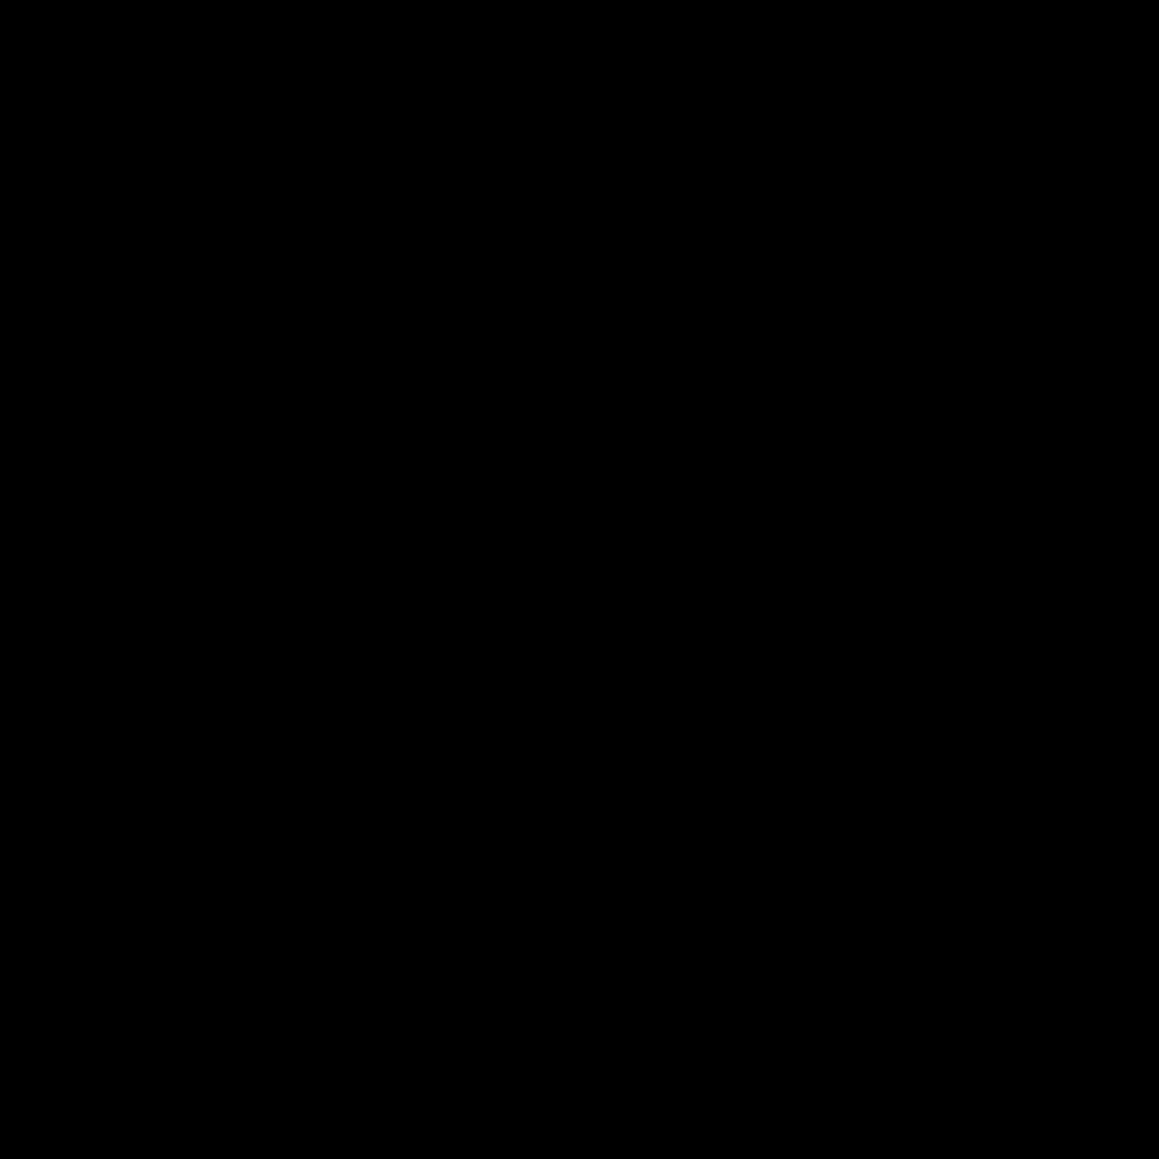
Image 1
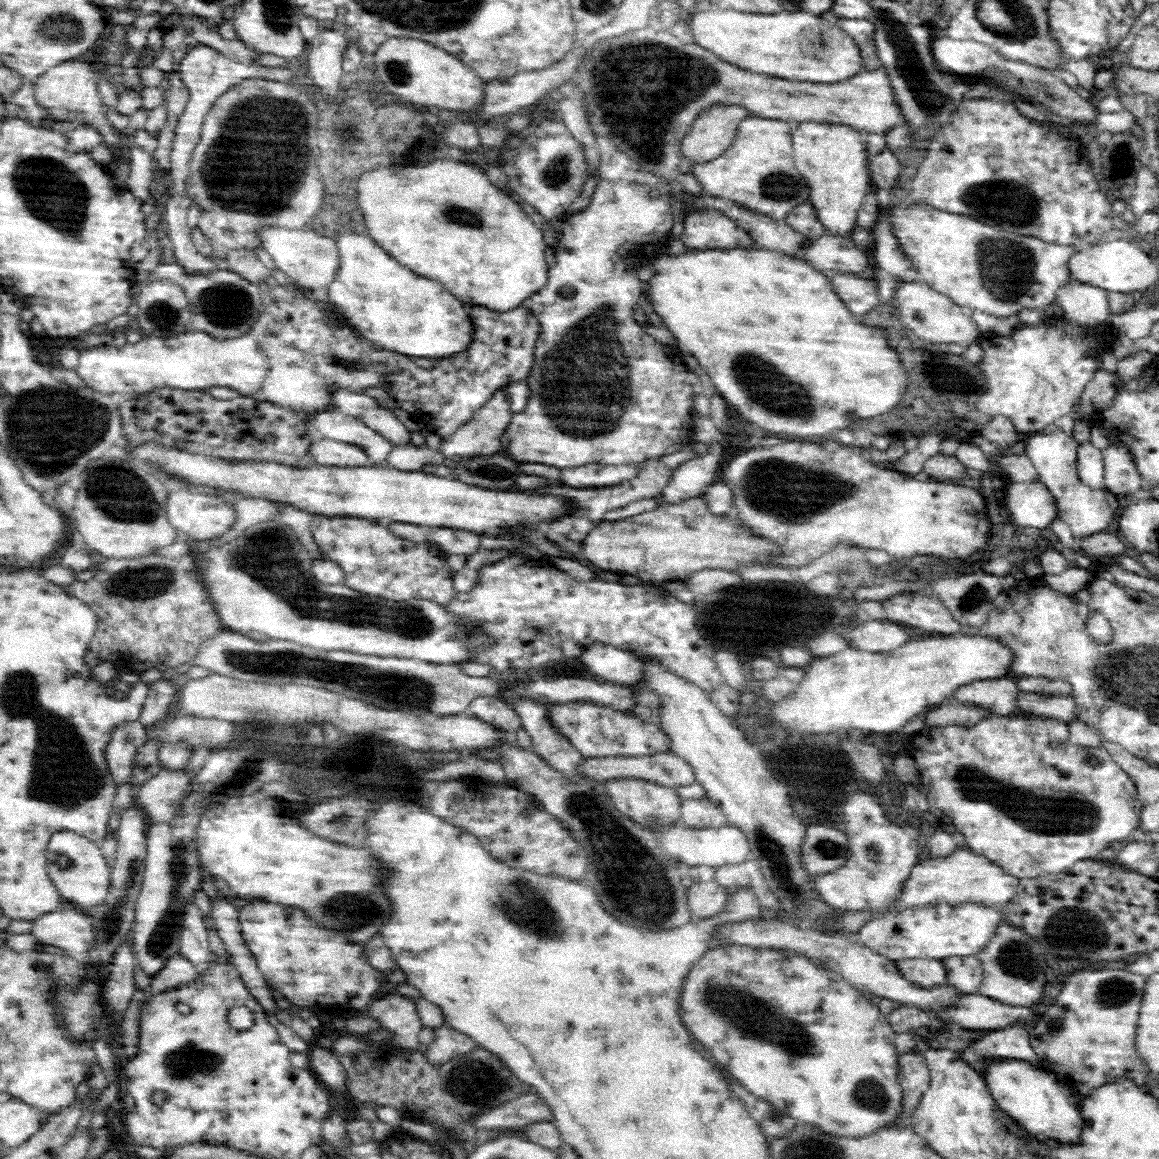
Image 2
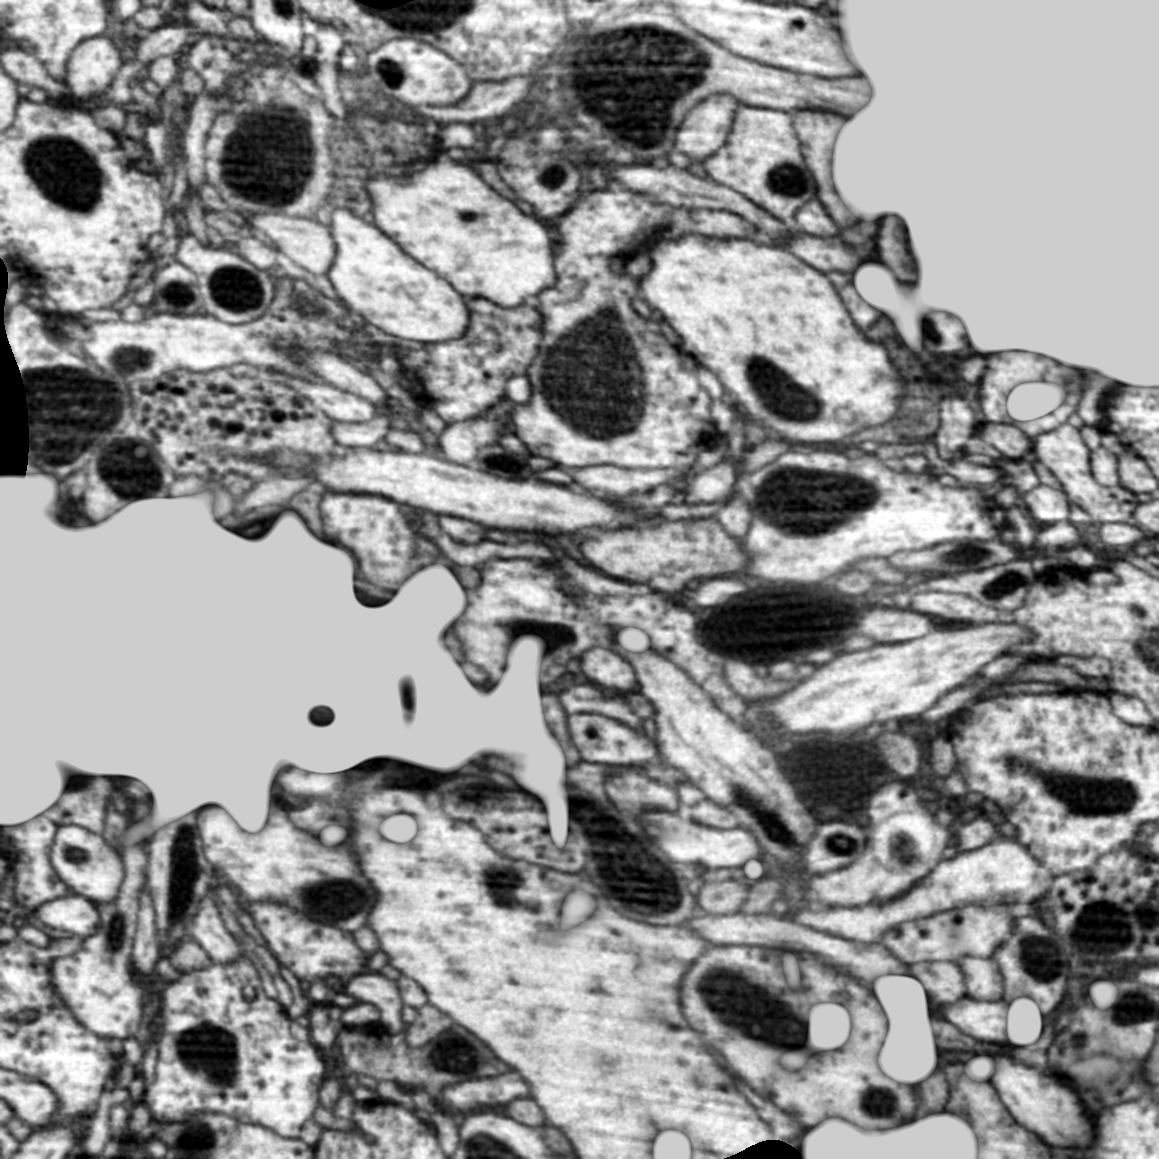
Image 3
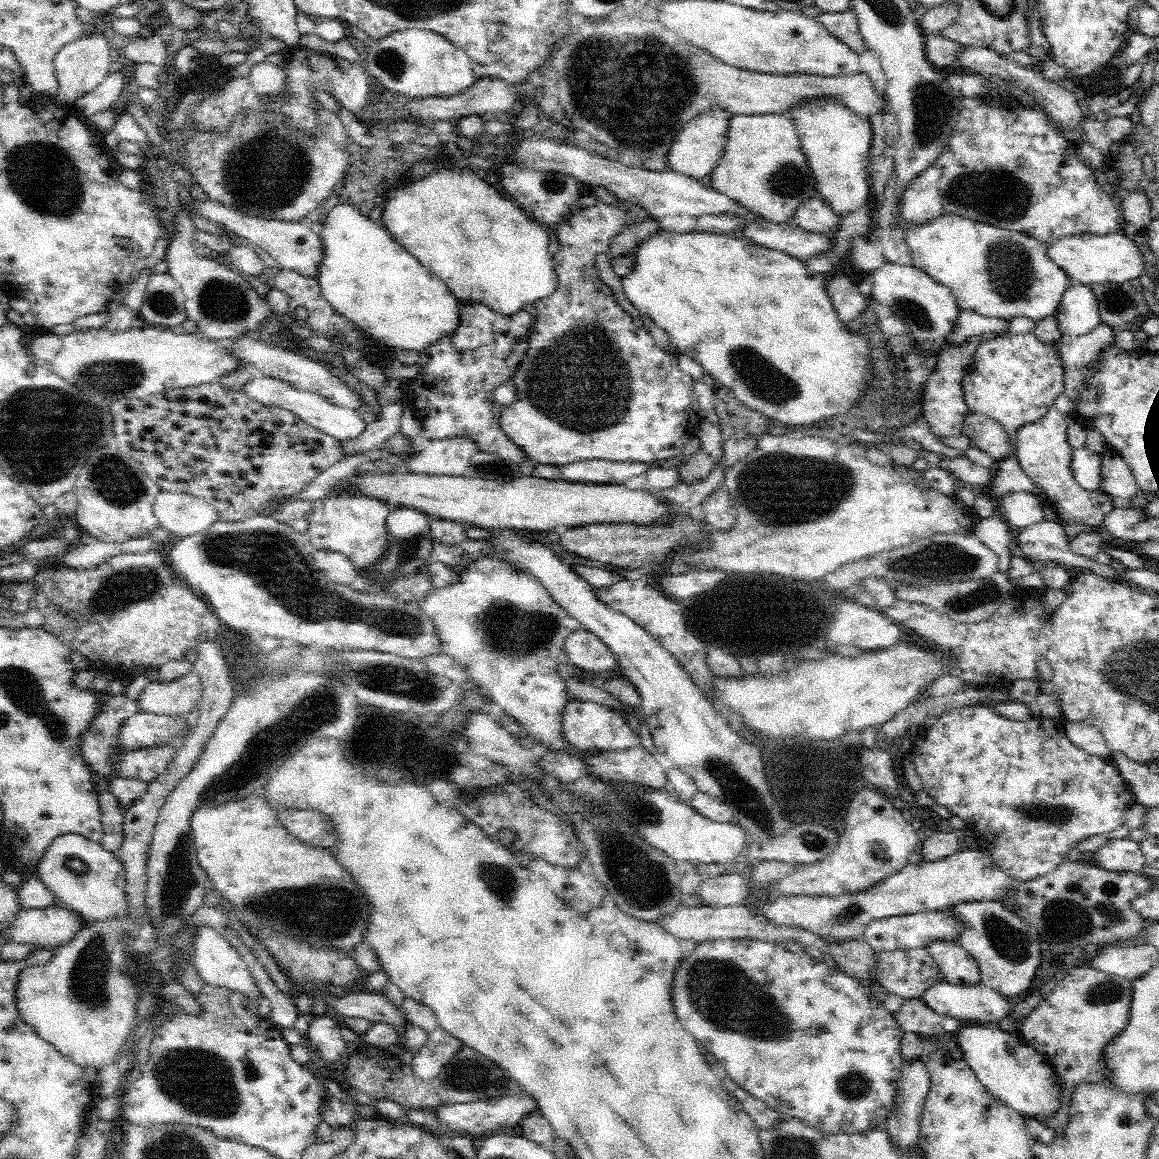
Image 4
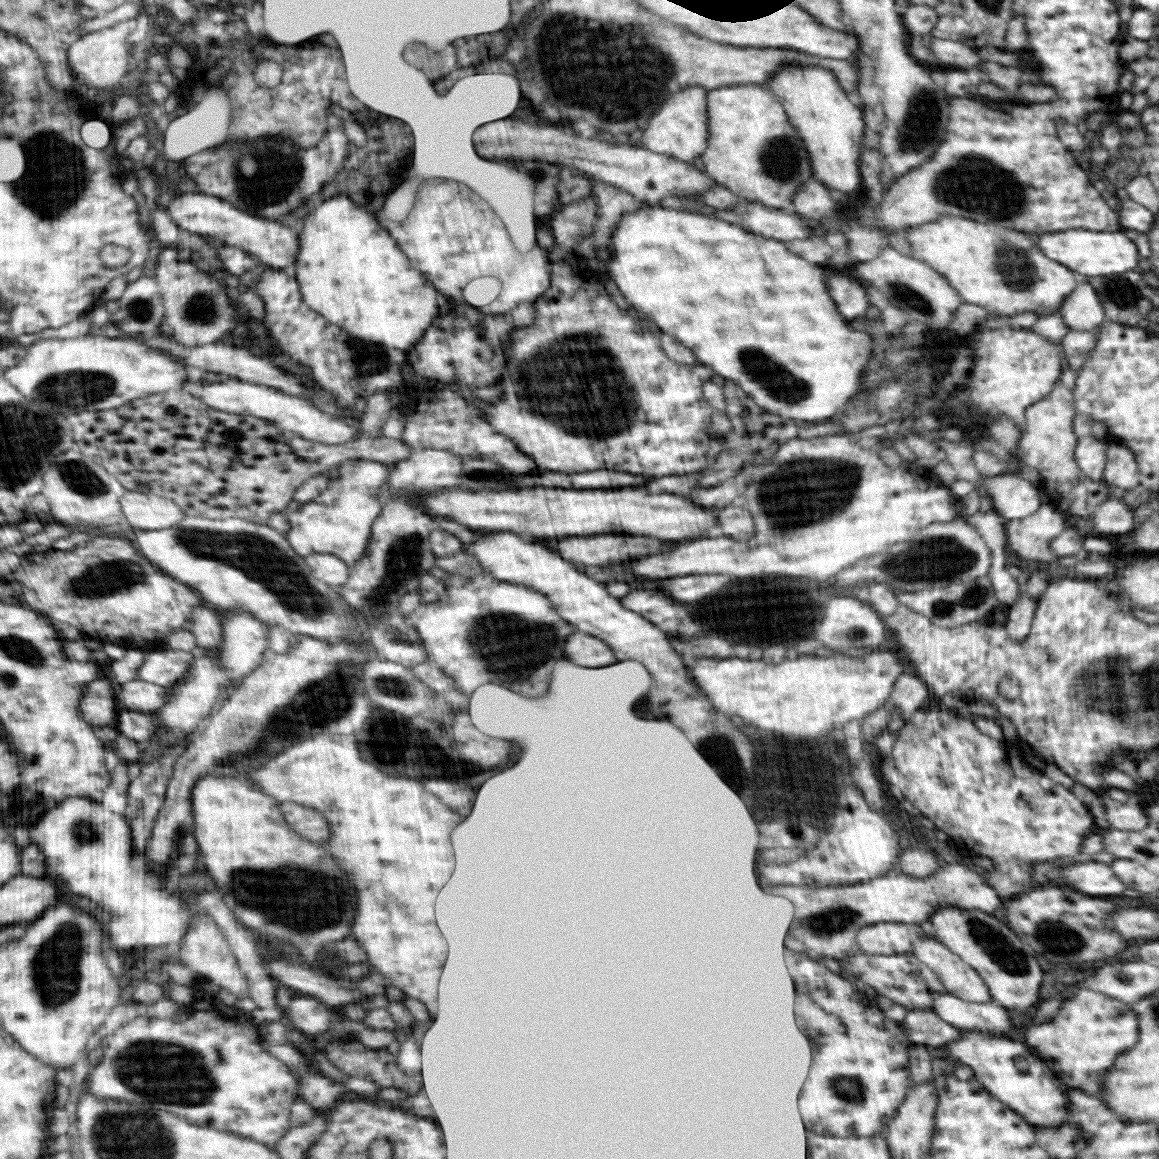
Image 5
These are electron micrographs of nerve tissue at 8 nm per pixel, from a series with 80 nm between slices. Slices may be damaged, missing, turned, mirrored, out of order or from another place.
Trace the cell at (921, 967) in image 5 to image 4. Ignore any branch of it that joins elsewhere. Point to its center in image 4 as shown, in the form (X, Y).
(909, 974)

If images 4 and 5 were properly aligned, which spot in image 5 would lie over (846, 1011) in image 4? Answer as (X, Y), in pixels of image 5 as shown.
(845, 1017)

